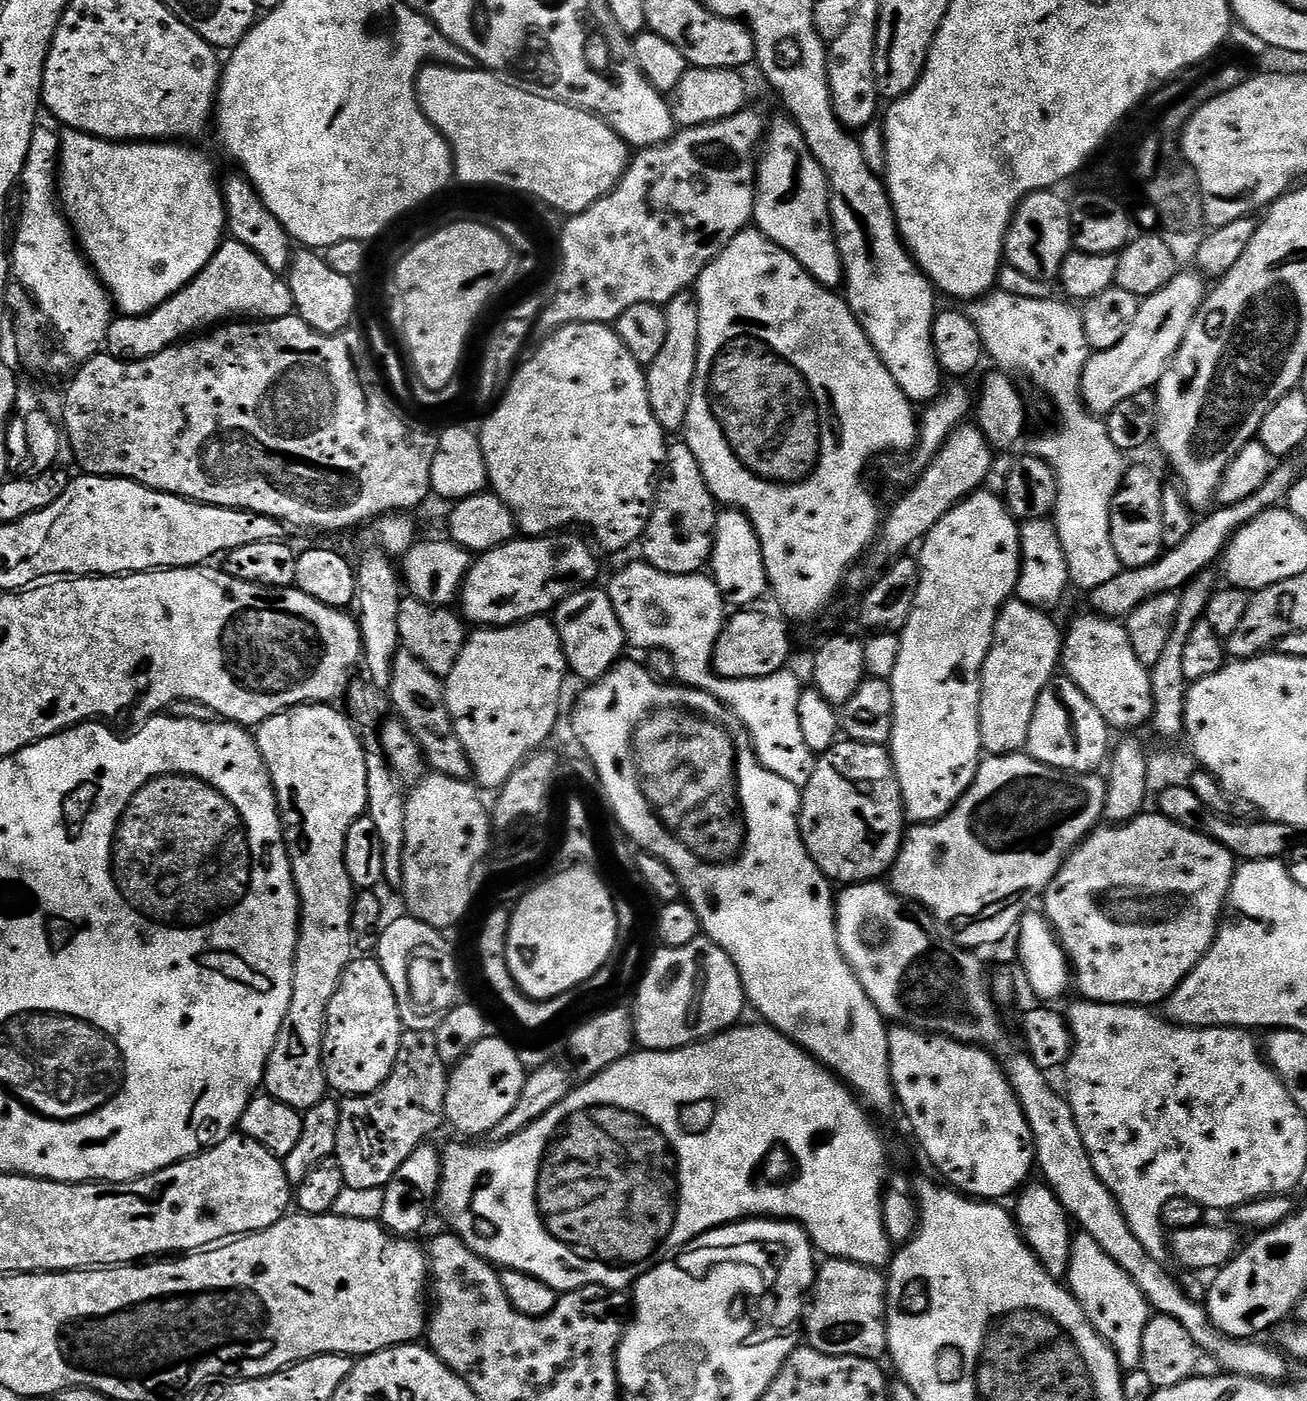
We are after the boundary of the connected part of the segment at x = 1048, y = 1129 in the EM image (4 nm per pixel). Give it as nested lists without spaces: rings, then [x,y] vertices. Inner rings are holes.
[[[1028,1054],[1012,1056],[1008,1064],[1006,1060],[1006,1071],[1018,1102],[1026,1114],[1026,1120],[1030,1122],[1032,1141],[1036,1144],[1036,1164],[1038,1172],[1044,1175],[1041,1176],[1043,1183],[1051,1188],[1058,1202],[1062,1202],[1069,1217],[1079,1227],[1080,1224],[1084,1227],[1081,1229],[1086,1235],[1094,1238],[1094,1242],[1098,1242],[1098,1246],[1102,1246],[1102,1250],[1106,1250],[1106,1254],[1110,1254],[1110,1258],[1114,1258],[1114,1262],[1118,1262],[1118,1266],[1122,1266],[1122,1270],[1130,1274],[1134,1286],[1138,1286],[1138,1290],[1142,1290],[1142,1294],[1148,1299],[1149,1309],[1153,1313],[1182,1322],[1182,1326],[1190,1330],[1190,1338],[1194,1338],[1197,1349],[1201,1353],[1209,1352],[1224,1367],[1221,1369],[1225,1373],[1269,1382],[1287,1381],[1289,1361],[1275,1347],[1267,1348],[1260,1344],[1264,1342],[1233,1340],[1230,1336],[1223,1336],[1210,1322],[1207,1307],[1203,1303],[1195,1304],[1190,1297],[1184,1296],[1179,1282],[1163,1268],[1165,1265],[1146,1254],[1146,1246],[1138,1242],[1130,1222],[1126,1222],[1126,1214],[1120,1208],[1119,1202],[1096,1173],[1082,1134],[1078,1130],[1072,1107],[1061,1093],[1059,1096],[1052,1089],[1052,1084],[1044,1073],[1047,1071],[1041,1065],[1035,1064]]]

